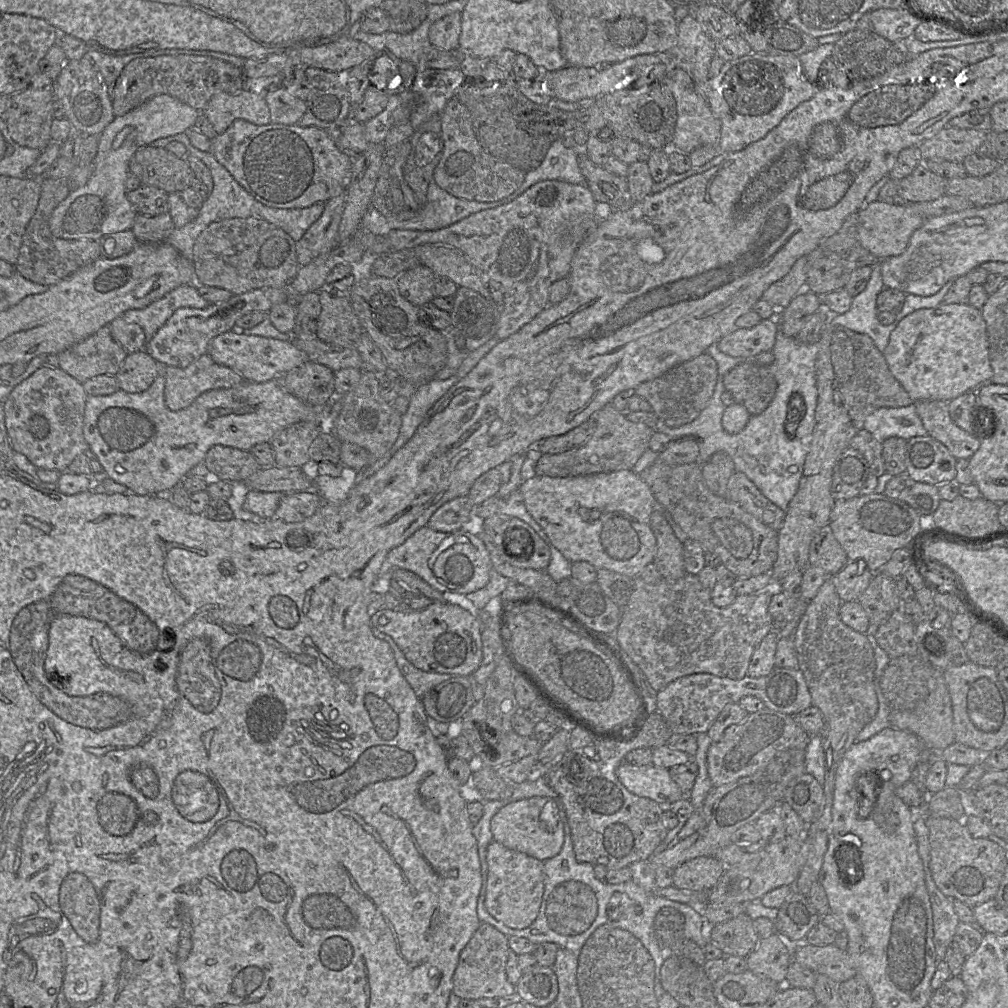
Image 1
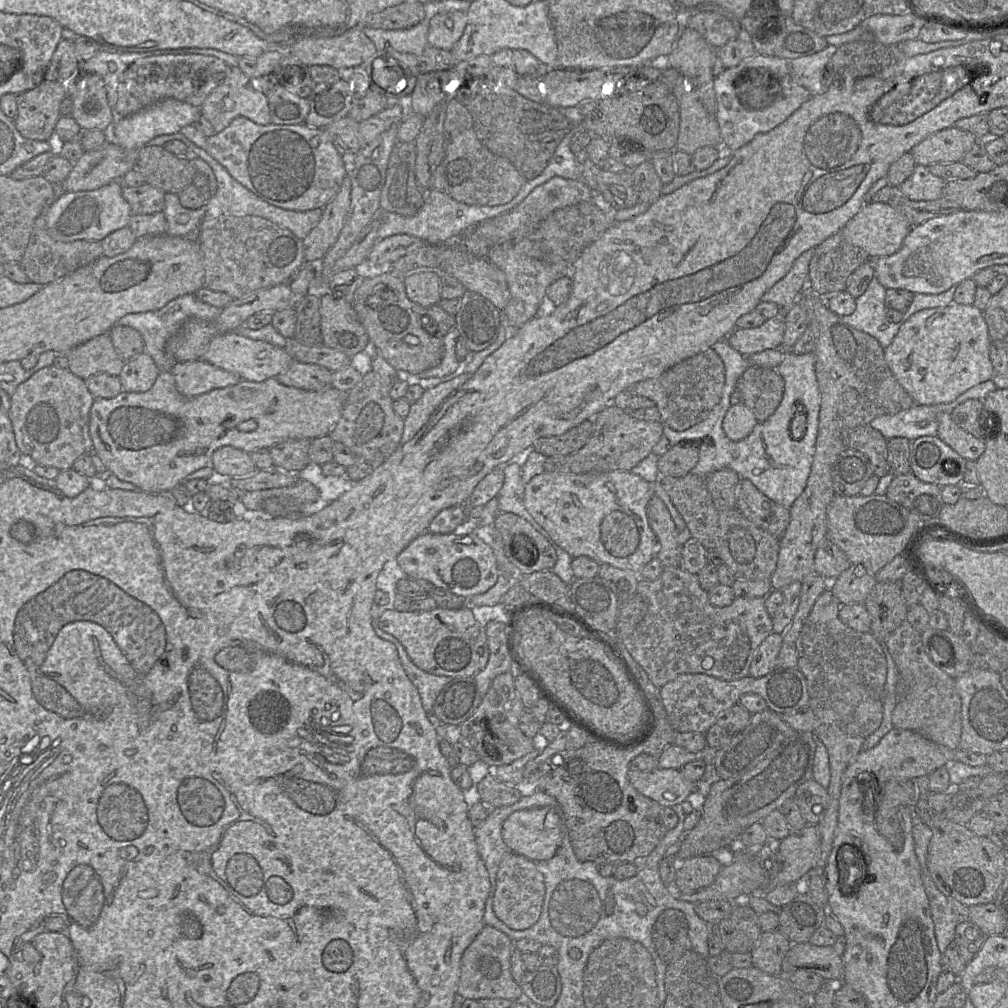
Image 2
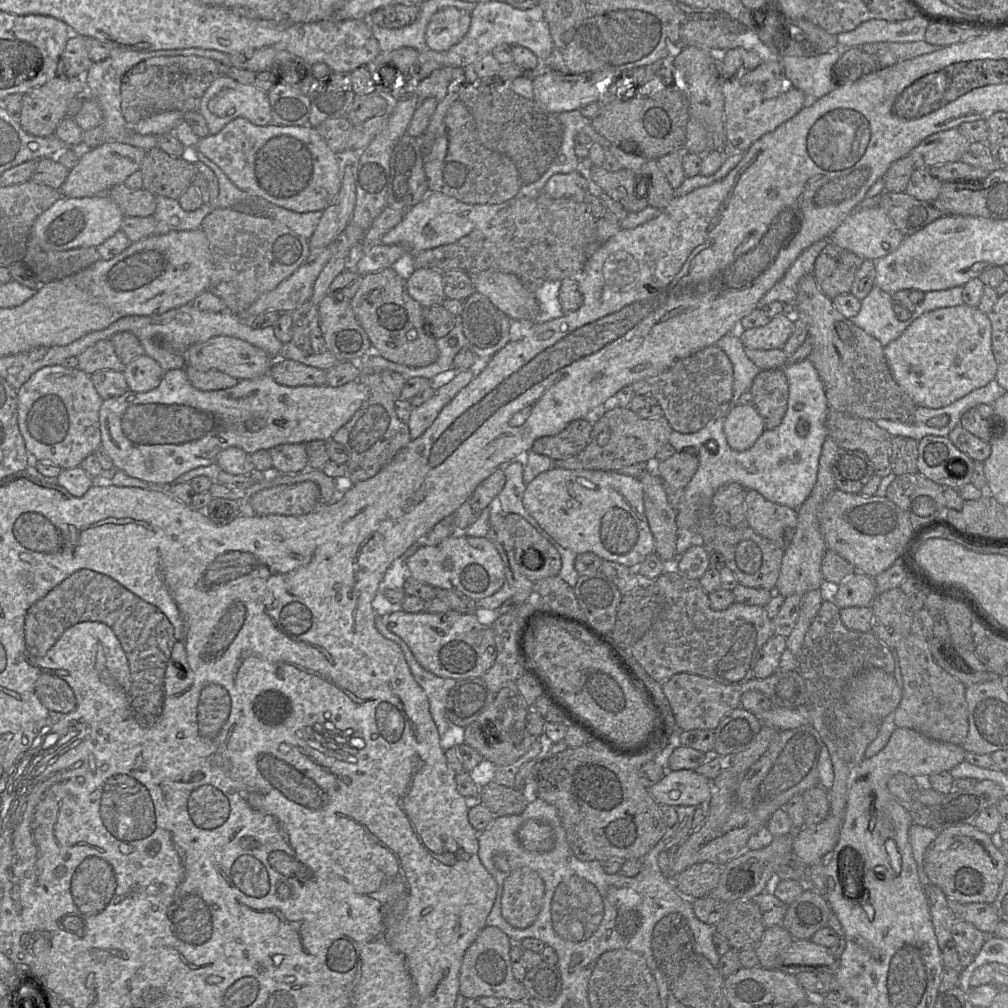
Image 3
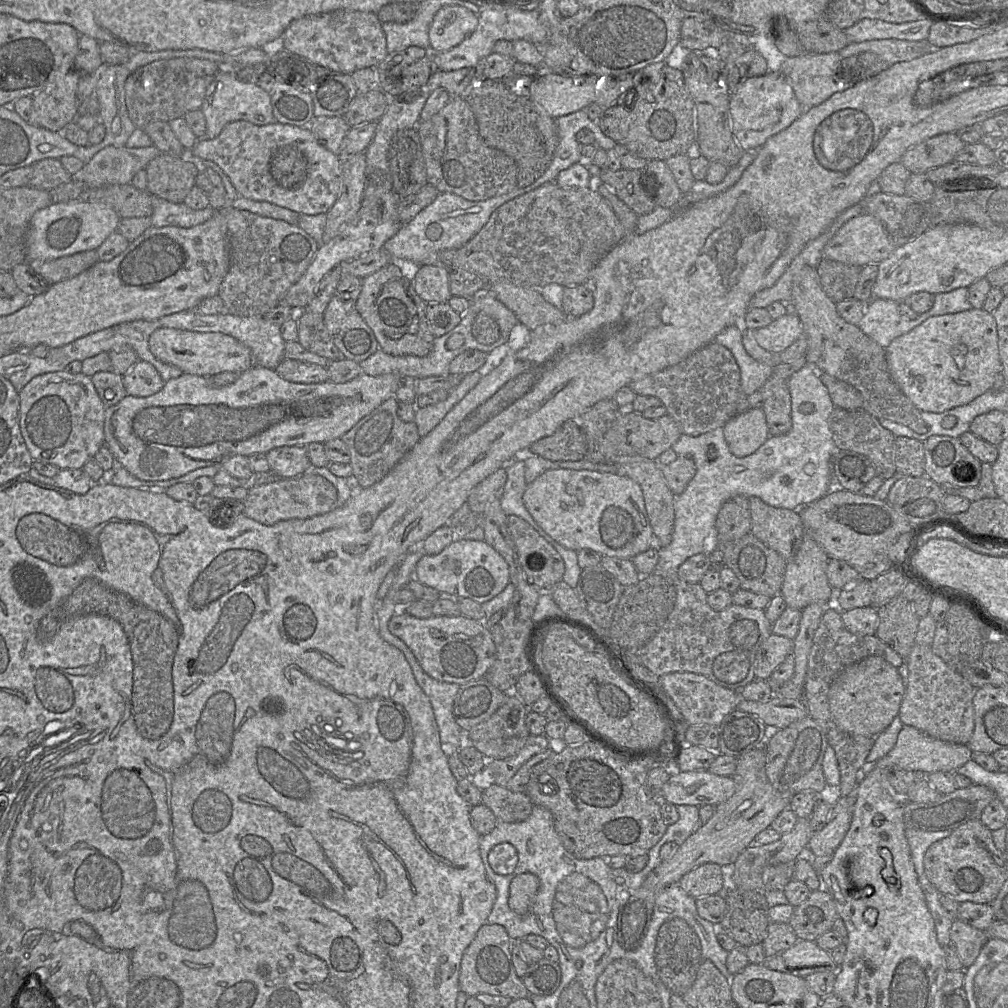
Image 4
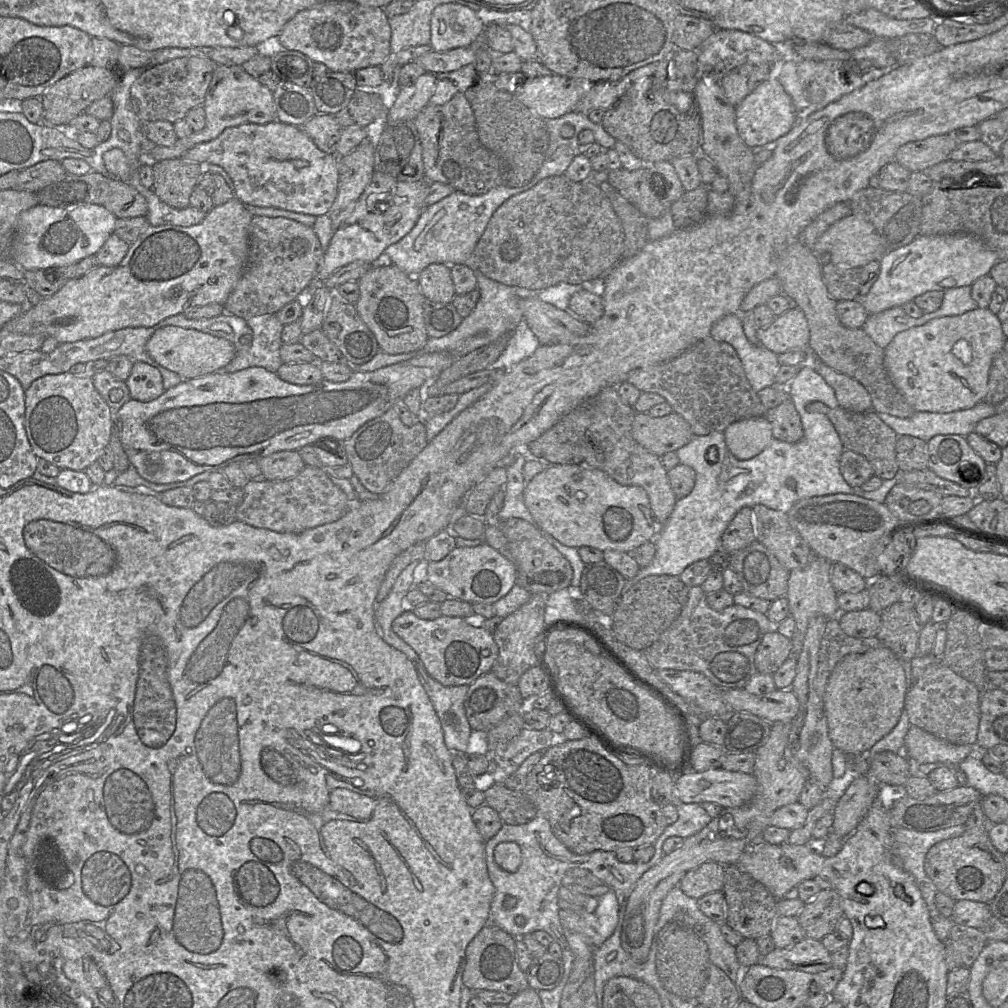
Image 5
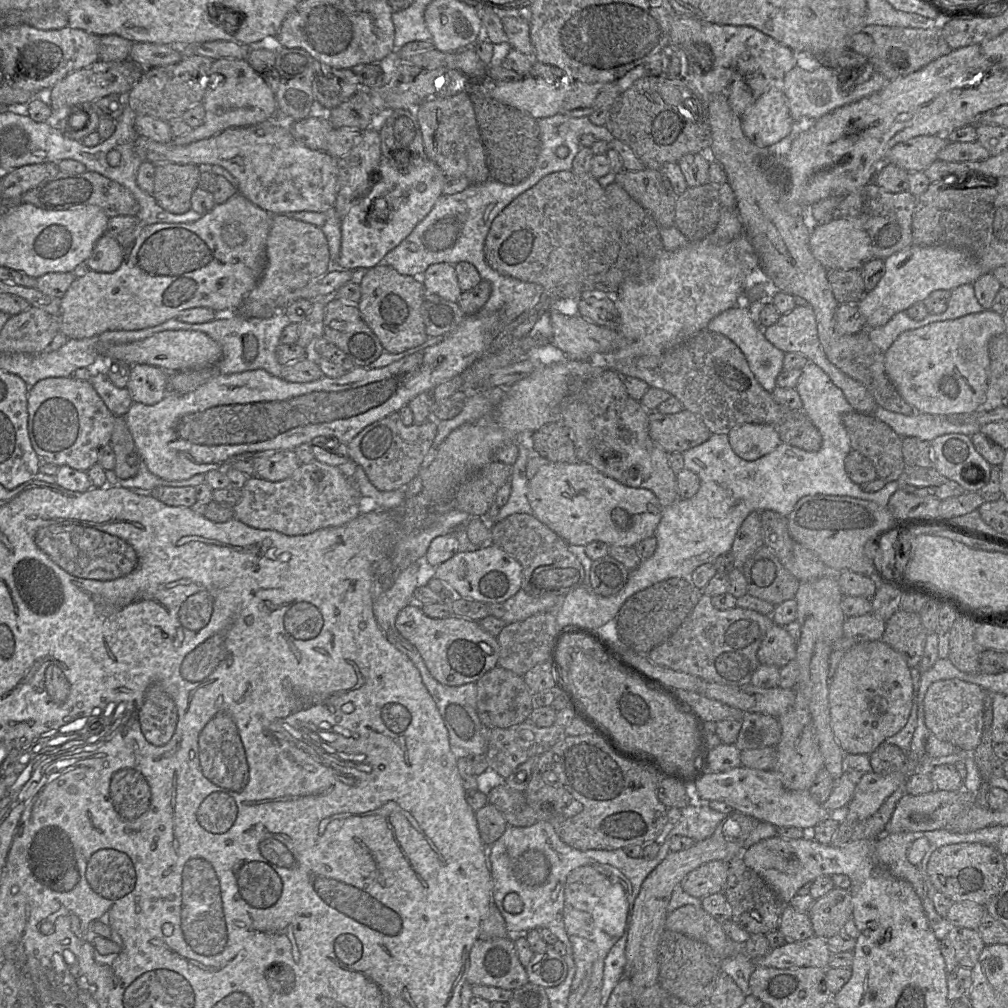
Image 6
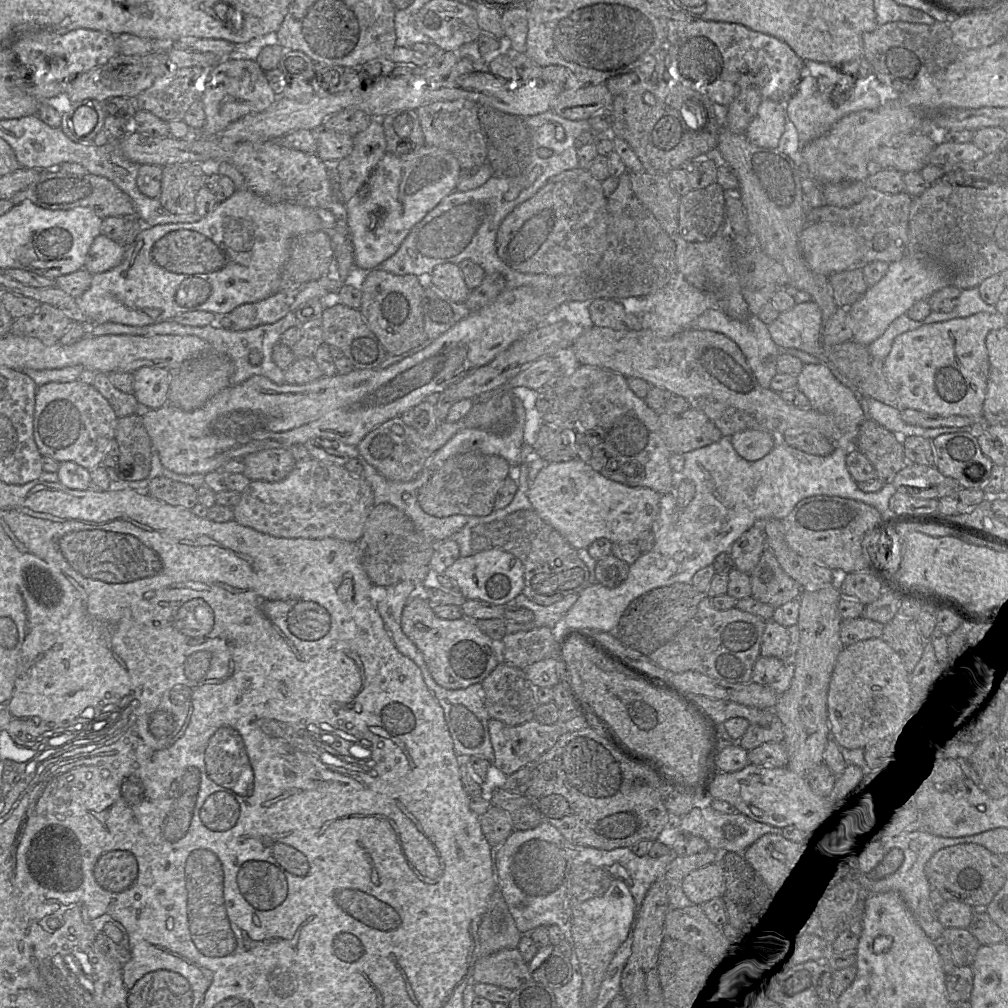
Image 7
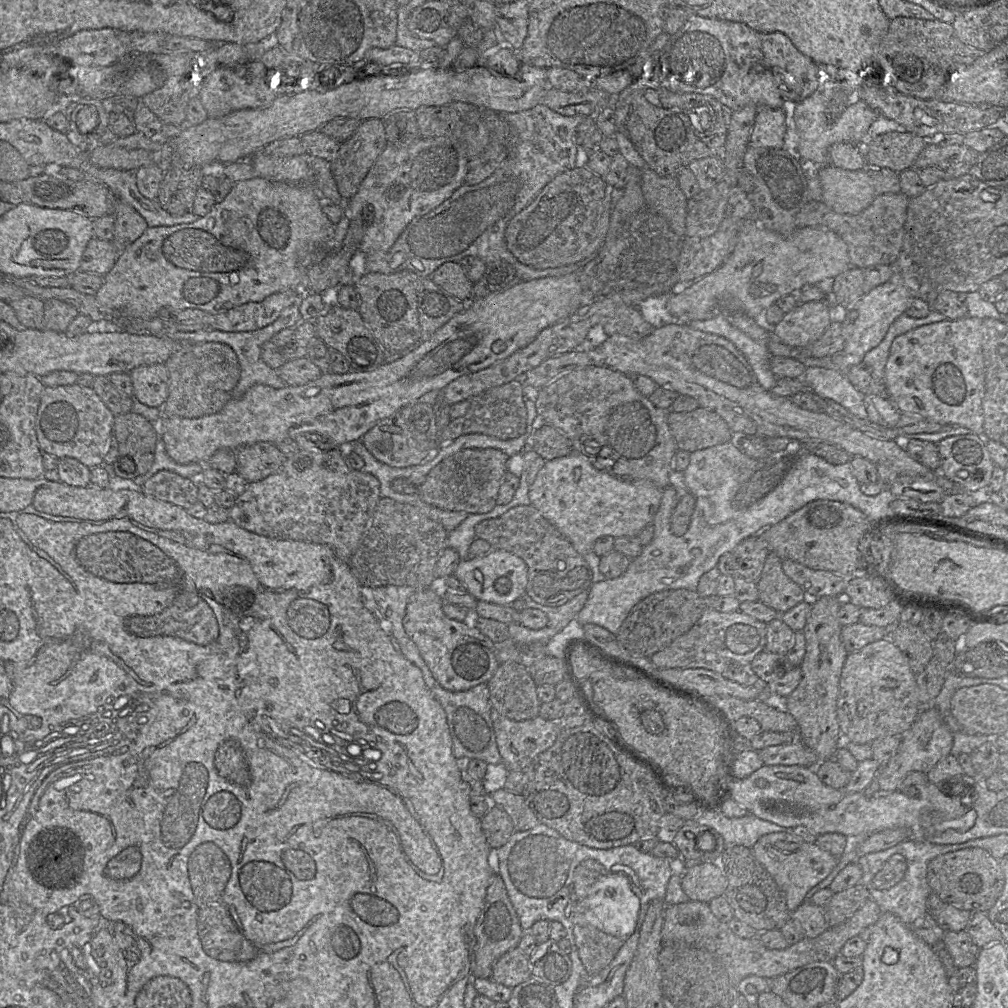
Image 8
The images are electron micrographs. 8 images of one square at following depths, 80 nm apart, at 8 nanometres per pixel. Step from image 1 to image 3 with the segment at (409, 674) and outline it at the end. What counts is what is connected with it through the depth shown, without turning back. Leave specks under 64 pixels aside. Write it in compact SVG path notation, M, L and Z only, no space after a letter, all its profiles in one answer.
M376 615L375 626L381 635L400 646L413 677L427 695L430 714L436 724L439 736L442 738L450 725L445 715L447 696L457 680L440 677L424 669L417 662L407 644L399 636L387 629L386 621L389 615Z

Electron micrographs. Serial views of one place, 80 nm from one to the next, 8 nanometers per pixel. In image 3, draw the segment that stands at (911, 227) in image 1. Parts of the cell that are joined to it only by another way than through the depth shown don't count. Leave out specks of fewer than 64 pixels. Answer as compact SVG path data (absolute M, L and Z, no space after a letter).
M878 206L853 211L831 236L831 241L864 260L877 261L895 251L906 236Z

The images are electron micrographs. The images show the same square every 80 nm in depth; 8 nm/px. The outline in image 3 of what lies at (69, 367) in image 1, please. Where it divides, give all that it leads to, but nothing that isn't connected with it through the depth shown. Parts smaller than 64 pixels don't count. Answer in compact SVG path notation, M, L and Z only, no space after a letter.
M101 340L86 349L78 357L77 367L88 375L101 370L123 372L125 366L115 353L110 340Z

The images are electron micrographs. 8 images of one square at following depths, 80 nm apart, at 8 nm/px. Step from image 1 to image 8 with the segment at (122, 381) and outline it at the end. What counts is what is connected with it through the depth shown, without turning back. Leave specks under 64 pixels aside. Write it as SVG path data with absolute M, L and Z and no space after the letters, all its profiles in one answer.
M165 363L142 365L130 372L133 397L149 407L162 408L169 391L169 372Z

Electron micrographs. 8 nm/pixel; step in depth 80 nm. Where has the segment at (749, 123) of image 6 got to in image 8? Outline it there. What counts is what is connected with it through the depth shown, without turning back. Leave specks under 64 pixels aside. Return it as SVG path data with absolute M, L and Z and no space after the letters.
M759 107L749 145L762 148L783 148L786 133L783 108Z

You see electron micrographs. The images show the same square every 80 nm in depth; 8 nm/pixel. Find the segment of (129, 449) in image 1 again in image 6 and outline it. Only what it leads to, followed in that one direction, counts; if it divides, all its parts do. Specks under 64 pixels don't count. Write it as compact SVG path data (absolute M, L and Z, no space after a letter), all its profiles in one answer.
M479 311L466 316L460 325L439 343L379 369L354 367L339 378L322 376L306 383L288 382L266 370L219 374L196 390L184 394L166 394L154 405L133 402L123 416L148 470L165 480L187 480L212 470L227 470L235 462L254 459L283 450L293 450L319 436L337 438L347 445L368 425L408 405L417 395L432 391L440 383L461 375L483 357L494 337L501 331L500 313Z

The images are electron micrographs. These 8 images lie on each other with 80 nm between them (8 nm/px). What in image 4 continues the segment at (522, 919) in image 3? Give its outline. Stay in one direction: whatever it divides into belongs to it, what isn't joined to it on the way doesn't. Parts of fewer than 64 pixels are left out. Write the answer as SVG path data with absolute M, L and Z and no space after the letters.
M532 873L516 875L509 886L509 908L516 914L528 914L540 887L539 878Z

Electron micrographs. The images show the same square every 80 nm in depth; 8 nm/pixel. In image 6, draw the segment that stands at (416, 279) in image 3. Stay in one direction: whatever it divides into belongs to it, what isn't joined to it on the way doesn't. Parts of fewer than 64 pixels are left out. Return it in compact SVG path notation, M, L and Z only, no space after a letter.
M449 263L430 265L420 278L426 292L457 302L462 294L455 266Z

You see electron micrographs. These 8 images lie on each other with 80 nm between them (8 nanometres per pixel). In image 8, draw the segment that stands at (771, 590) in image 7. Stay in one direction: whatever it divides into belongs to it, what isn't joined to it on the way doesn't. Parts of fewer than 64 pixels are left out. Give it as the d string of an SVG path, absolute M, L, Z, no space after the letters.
M770 551L756 582L759 601L783 614L800 602L810 599L805 591L783 571L782 559Z

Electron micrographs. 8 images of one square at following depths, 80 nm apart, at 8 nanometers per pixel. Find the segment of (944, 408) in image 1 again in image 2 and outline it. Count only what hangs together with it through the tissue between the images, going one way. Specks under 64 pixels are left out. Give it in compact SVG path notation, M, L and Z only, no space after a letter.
M949 413L937 416L937 437L967 461L976 461L985 451L985 440L956 425Z

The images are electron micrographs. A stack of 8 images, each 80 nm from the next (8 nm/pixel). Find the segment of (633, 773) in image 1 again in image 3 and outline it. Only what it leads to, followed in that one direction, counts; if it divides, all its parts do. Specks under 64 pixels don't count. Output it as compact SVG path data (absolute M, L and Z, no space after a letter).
M668 770L659 782L650 785L649 792L660 805L697 807L710 801L713 795L712 781L695 770Z

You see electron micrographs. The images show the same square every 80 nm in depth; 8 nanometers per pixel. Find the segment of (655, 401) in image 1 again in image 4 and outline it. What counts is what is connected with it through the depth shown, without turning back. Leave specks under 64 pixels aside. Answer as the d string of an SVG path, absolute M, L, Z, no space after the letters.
M711 342L679 363L629 384L636 395L655 396L682 434L698 436L719 427L750 408L740 383L740 370L731 351Z

